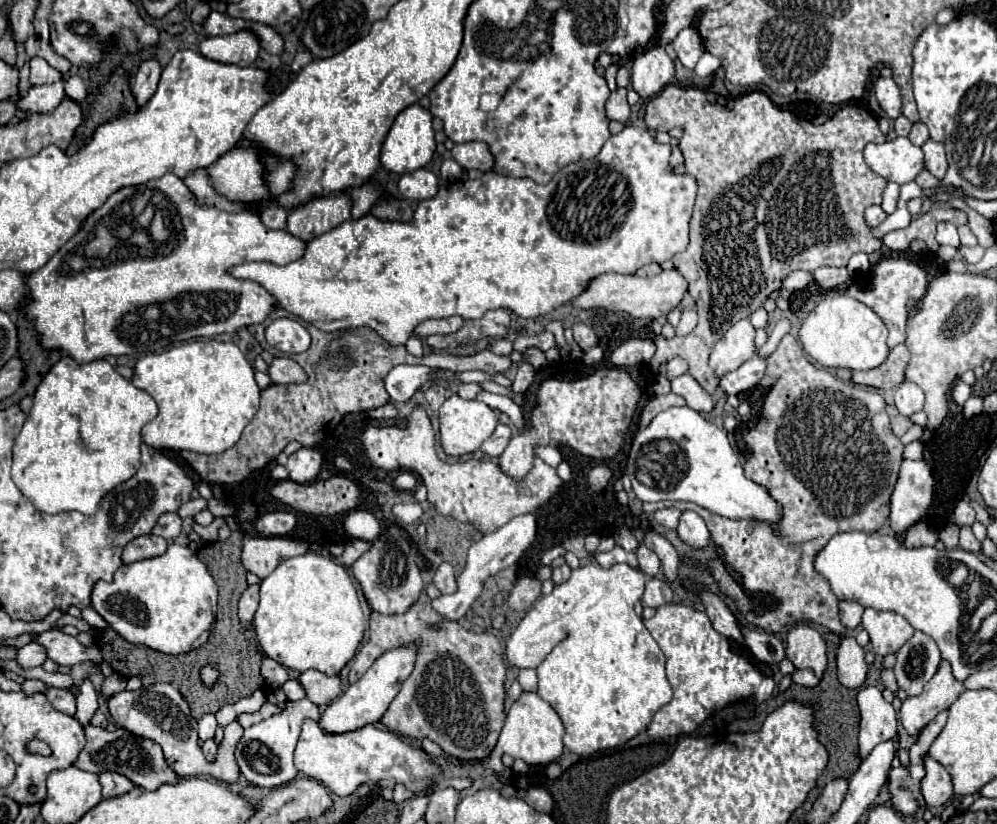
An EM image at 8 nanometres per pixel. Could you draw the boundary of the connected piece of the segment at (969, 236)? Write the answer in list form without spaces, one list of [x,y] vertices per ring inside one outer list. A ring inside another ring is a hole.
[[[968,224],[960,226],[960,228],[958,228],[958,234],[960,234],[960,244],[962,244],[962,246],[976,246],[976,244],[978,244],[978,240],[976,240],[976,236],[972,234],[972,230],[970,230]]]

